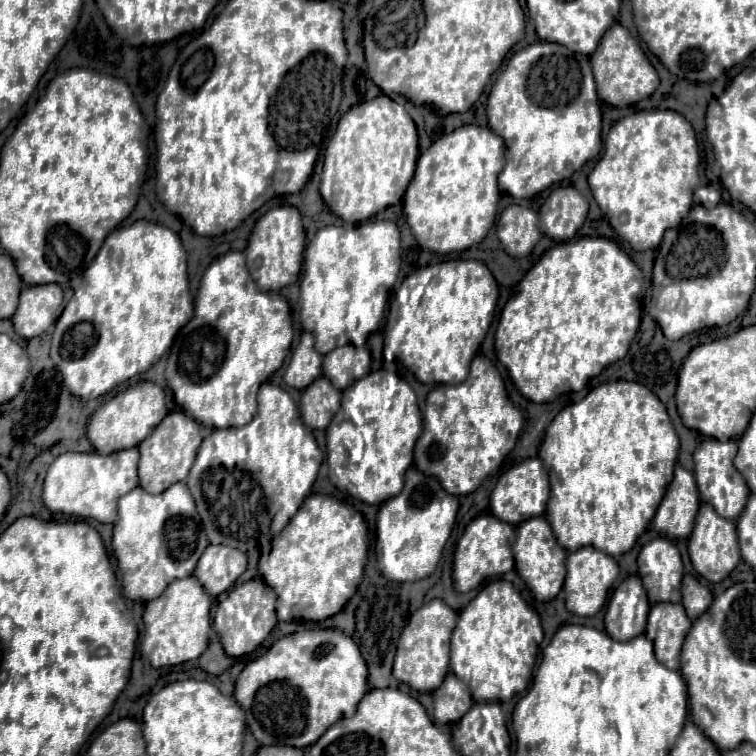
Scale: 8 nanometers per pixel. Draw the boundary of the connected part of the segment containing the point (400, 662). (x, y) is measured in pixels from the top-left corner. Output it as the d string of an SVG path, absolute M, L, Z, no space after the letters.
M433 599L425 603L421 609L417 609L411 615L405 629L401 631L397 643L397 653L393 663L395 679L407 683L415 691L435 691L449 669L449 639L455 623L457 623L457 613L441 599Z

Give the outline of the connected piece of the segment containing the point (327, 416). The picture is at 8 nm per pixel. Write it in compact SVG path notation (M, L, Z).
M319 377L301 395L299 411L303 423L309 429L325 429L339 409L339 399L341 393L331 385L331 381L327 377Z

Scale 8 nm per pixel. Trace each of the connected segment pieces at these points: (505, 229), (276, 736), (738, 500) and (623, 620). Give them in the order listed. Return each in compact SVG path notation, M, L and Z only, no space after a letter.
M509 205L499 217L497 237L511 257L527 257L541 237L537 229L537 213L529 207Z
M309 629L281 637L271 649L245 665L235 681L235 701L247 717L247 725L261 745L313 745L335 721L353 717L357 703L367 693L367 665L357 643L337 629Z
M705 439L697 447L697 451L693 453L695 481L697 481L697 487L699 487L701 501L713 505L713 509L725 519L737 519L739 513L745 507L747 497L749 497L749 487L747 487L745 479L733 467L735 453L737 453L735 441L717 441L717 439Z
M631 575L621 581L613 591L607 613L605 613L605 631L615 641L629 641L645 633L649 613L649 600L641 579Z

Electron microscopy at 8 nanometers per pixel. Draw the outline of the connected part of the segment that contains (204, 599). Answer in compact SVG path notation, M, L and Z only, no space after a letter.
M185 577L173 581L165 593L147 603L143 621L145 621L145 637L141 643L141 655L149 659L153 667L177 665L191 659L197 659L209 641L211 631L211 597L199 585L195 577Z

